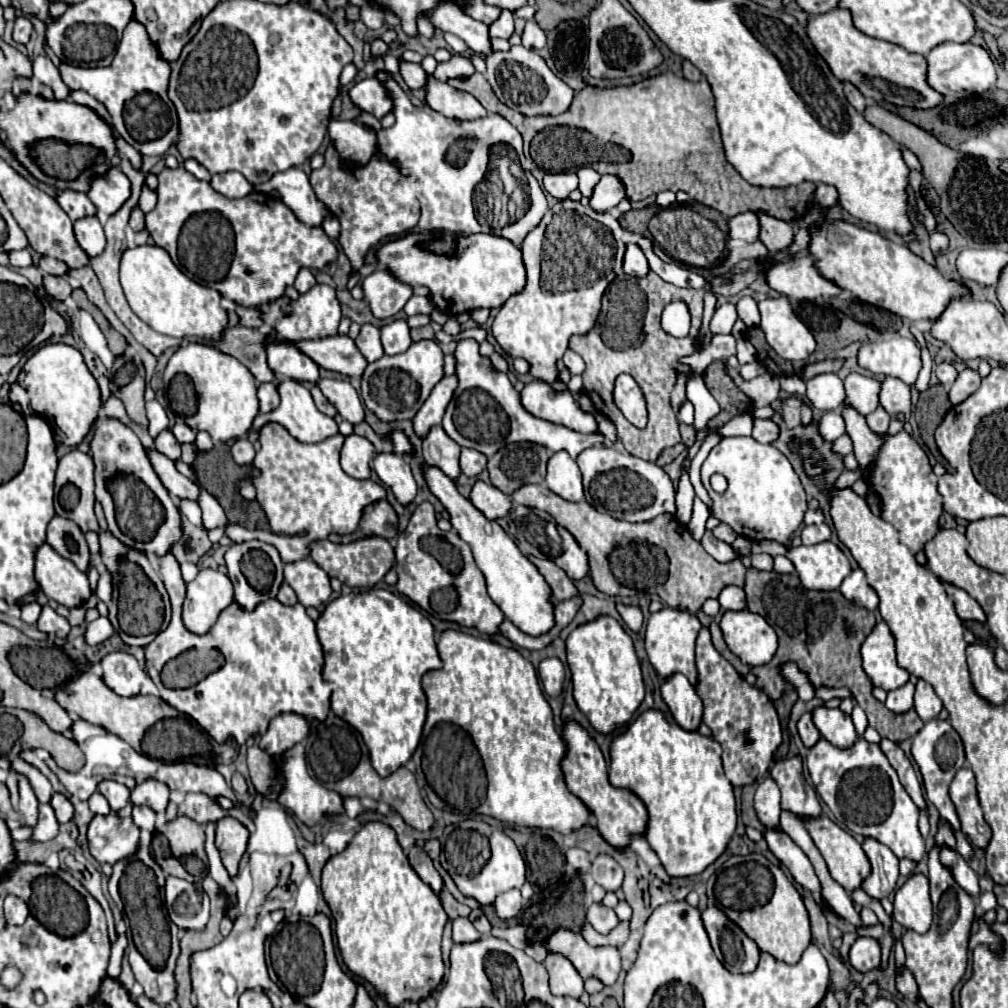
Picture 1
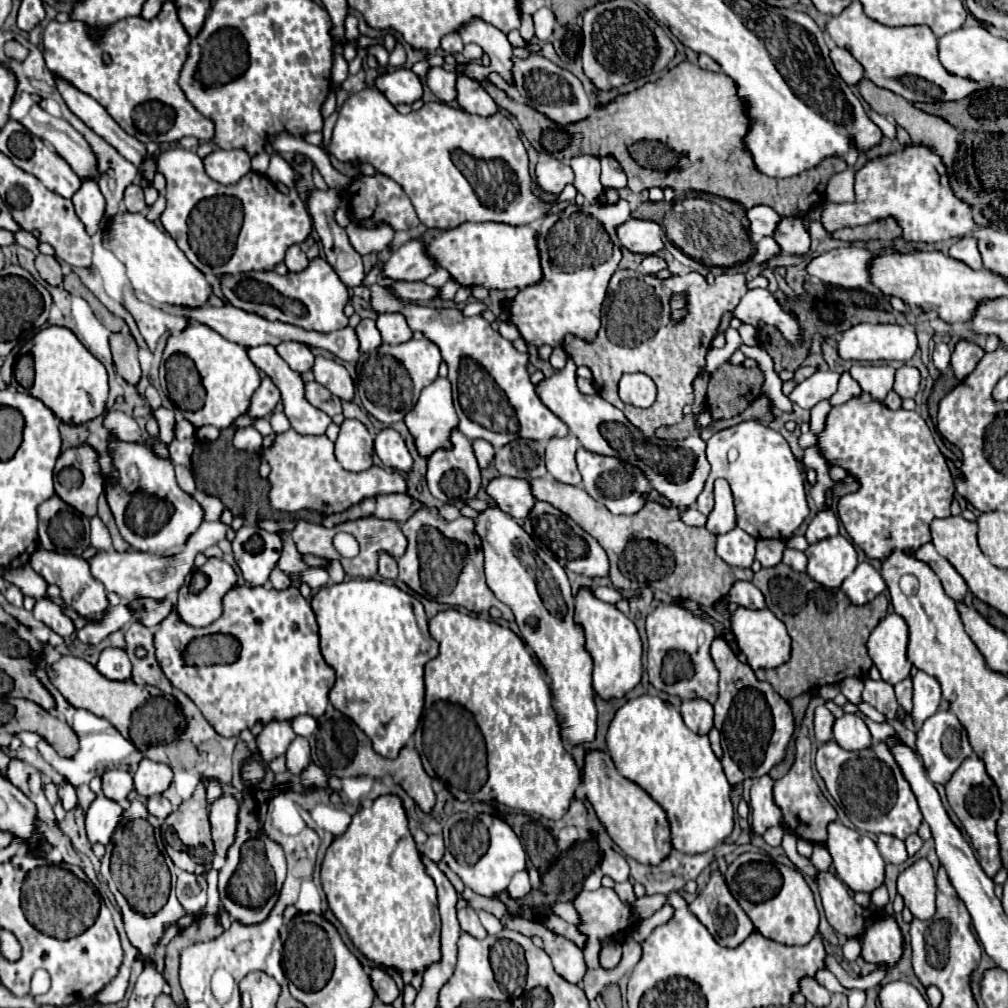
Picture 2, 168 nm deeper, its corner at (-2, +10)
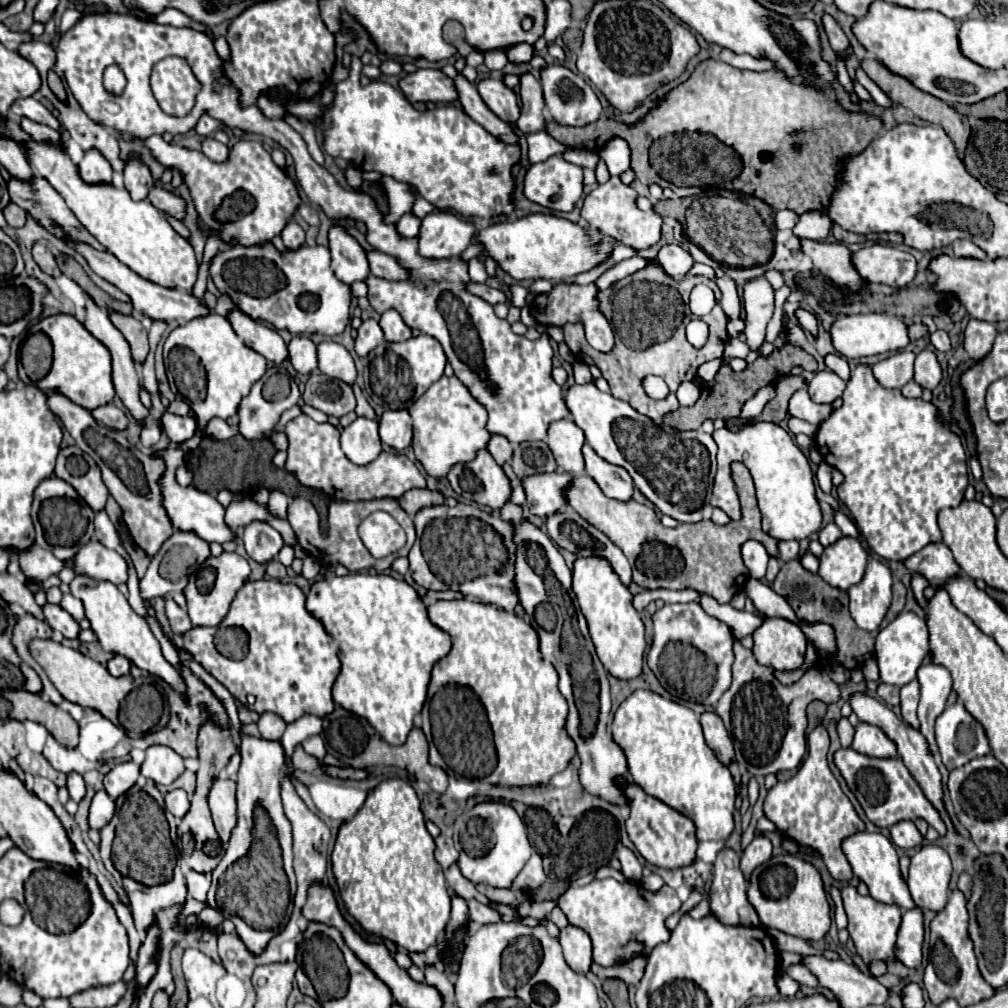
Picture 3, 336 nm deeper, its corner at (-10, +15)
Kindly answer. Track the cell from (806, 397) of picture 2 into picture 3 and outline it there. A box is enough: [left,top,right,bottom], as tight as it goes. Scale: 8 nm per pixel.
[808,370,846,404]

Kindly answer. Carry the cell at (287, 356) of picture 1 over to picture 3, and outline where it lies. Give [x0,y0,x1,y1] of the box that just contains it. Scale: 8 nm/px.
[288,336,318,374]

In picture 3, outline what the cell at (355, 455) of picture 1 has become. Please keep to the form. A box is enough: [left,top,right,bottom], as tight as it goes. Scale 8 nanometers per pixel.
[340,418,382,464]

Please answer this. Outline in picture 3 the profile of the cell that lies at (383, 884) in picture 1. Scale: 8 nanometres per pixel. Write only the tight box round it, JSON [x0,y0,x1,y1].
[332,778,450,952]

